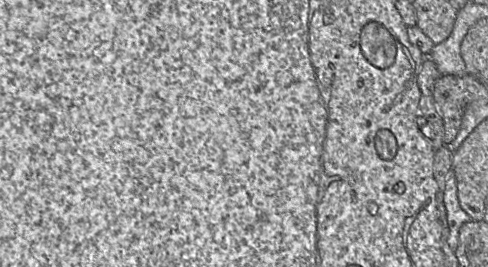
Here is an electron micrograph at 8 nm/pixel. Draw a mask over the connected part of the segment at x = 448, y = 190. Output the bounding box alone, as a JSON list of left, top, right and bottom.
[443,174,472,251]

